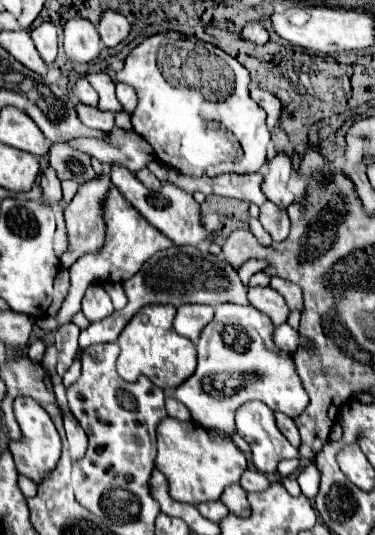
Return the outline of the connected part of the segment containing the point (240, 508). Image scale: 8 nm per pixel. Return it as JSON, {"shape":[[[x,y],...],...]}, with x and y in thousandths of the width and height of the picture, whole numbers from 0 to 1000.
{"shape":[[[621,905],[621,908],[605,908],[600,920],[589,923],[589,935],[595,942],[611,950],[611,957],[632,961],[632,964],[648,964],[659,968],[669,961],[669,946],[659,938],[659,920],[637,908],[637,905]]]}

